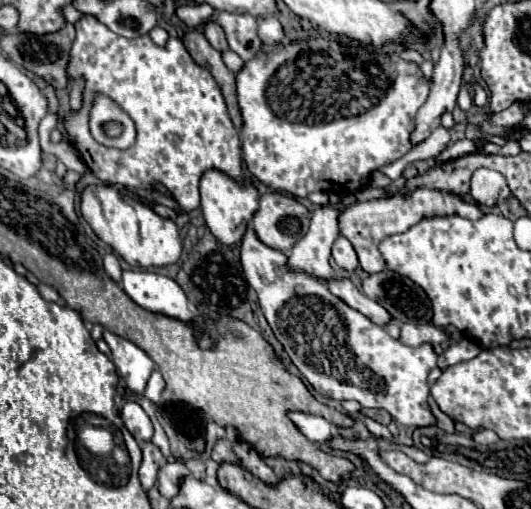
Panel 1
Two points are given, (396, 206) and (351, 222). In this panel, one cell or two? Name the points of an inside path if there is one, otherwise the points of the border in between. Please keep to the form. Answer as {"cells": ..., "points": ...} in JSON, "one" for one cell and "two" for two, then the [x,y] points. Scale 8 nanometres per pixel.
{"cells":"one","points":[[372,211]]}

